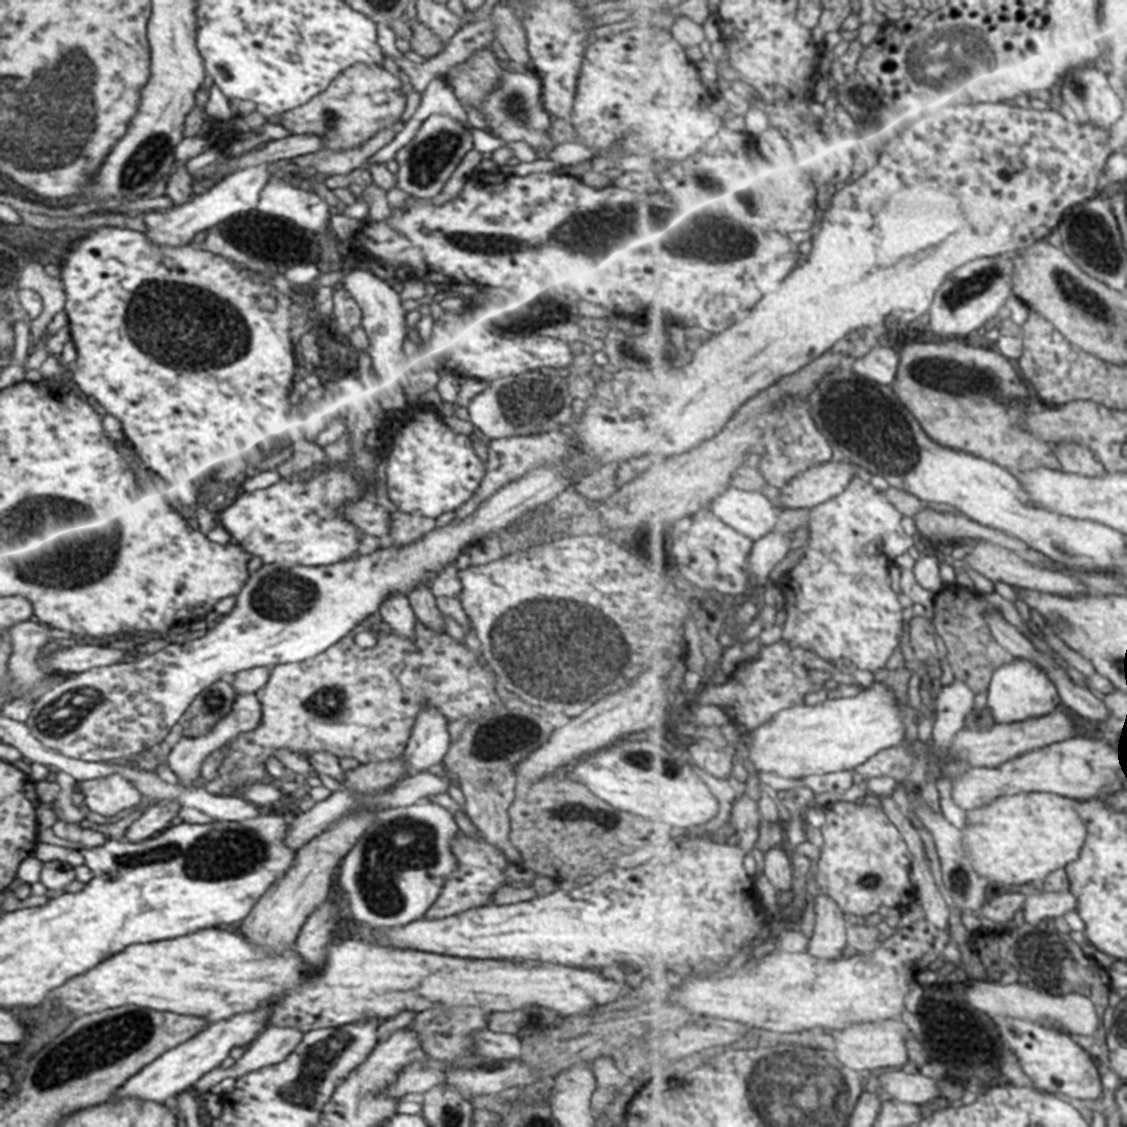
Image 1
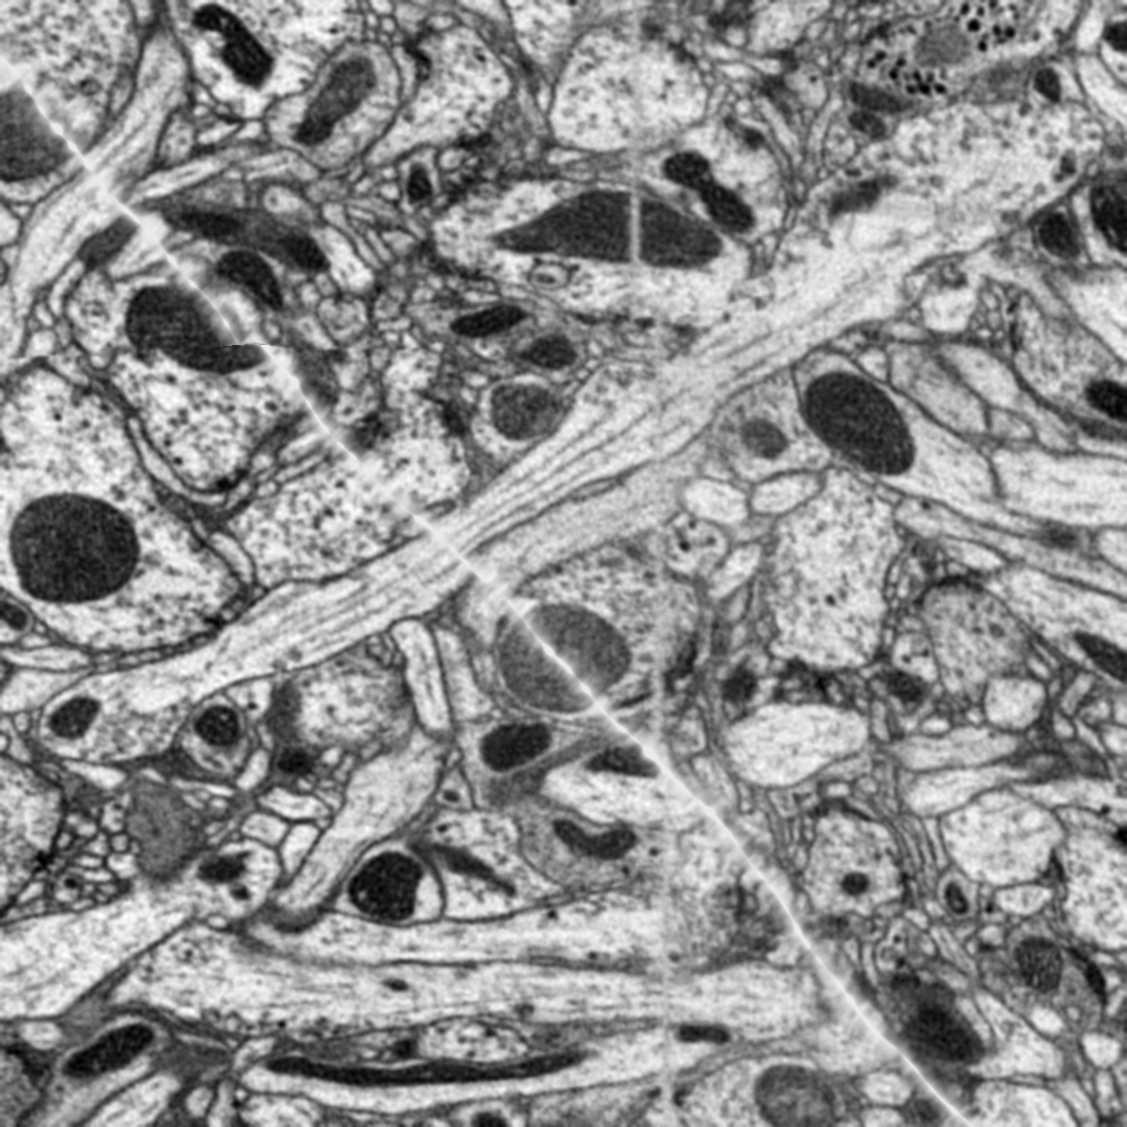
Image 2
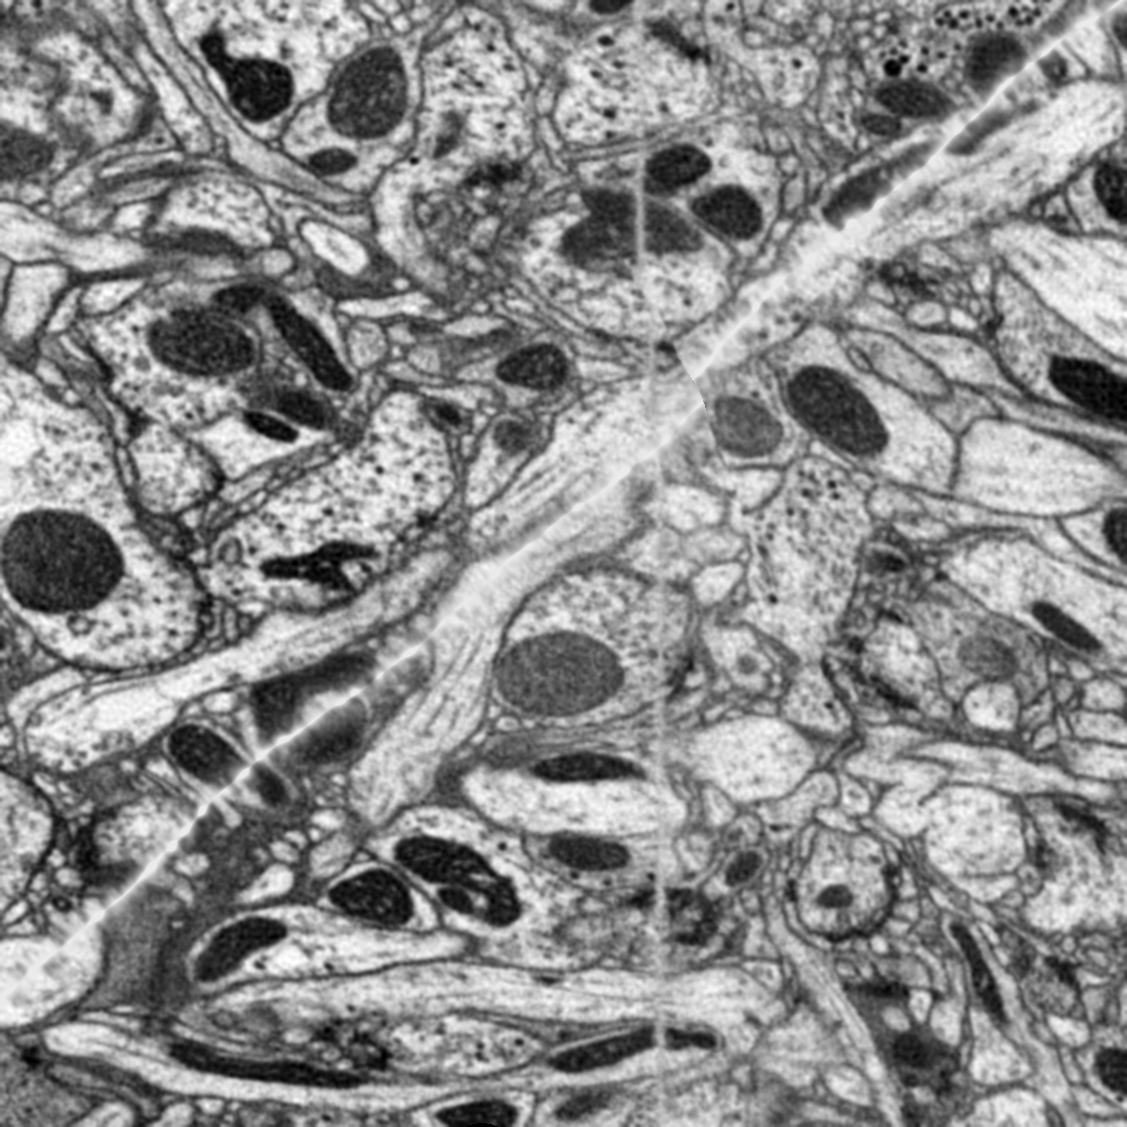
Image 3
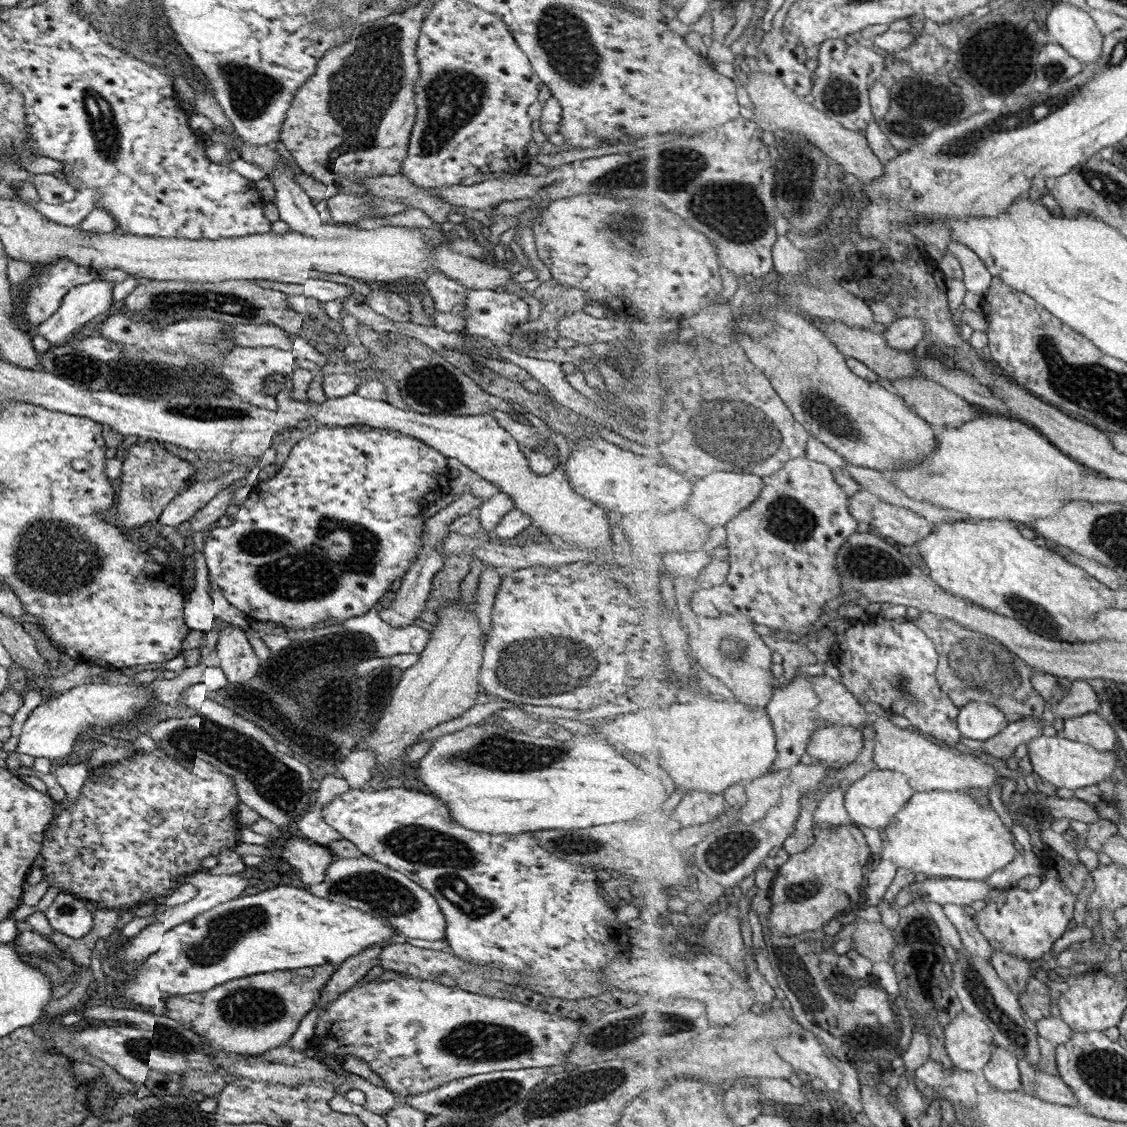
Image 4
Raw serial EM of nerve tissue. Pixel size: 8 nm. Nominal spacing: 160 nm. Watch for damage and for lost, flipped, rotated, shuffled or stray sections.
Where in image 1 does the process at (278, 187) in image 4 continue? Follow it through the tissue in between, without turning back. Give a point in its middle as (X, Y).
(382, 319)

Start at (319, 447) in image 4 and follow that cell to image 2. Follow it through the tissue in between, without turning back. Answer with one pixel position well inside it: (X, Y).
(342, 514)

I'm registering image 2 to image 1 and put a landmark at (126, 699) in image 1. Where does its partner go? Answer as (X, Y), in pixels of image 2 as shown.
(134, 705)

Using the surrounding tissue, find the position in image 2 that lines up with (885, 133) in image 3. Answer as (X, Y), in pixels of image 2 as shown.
(880, 137)

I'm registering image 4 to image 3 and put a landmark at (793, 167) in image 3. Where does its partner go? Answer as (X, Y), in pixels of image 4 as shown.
(805, 166)

